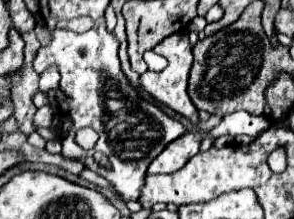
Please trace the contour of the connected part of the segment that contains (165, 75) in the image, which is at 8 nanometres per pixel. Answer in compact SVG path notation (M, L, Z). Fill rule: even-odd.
M180 31L180 33L174 33L170 37L162 40L159 44L162 44L162 53L168 57L168 67L160 73L152 73L152 71L146 71L142 77L140 77L140 83L142 87L154 97L158 99L160 103L168 105L170 109L174 109L176 113L184 115L186 119L190 119L194 125L200 123L200 117L198 117L198 111L196 107L190 103L190 97L186 93L186 83L188 83L188 71L192 67L192 45L188 41L188 33L186 31Z

